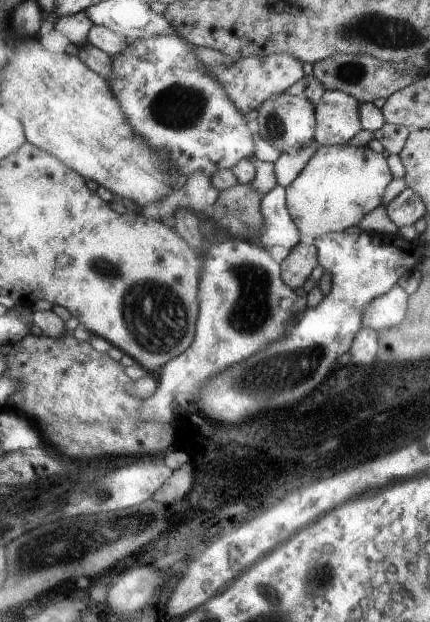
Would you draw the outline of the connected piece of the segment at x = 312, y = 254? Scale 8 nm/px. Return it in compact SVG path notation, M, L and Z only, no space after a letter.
M302 239L279 263L280 279L293 291L302 286L317 264L316 248L311 241Z

